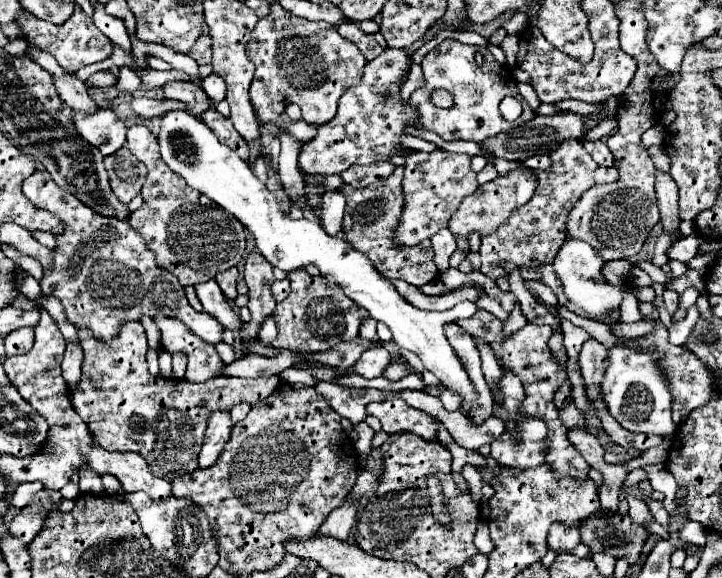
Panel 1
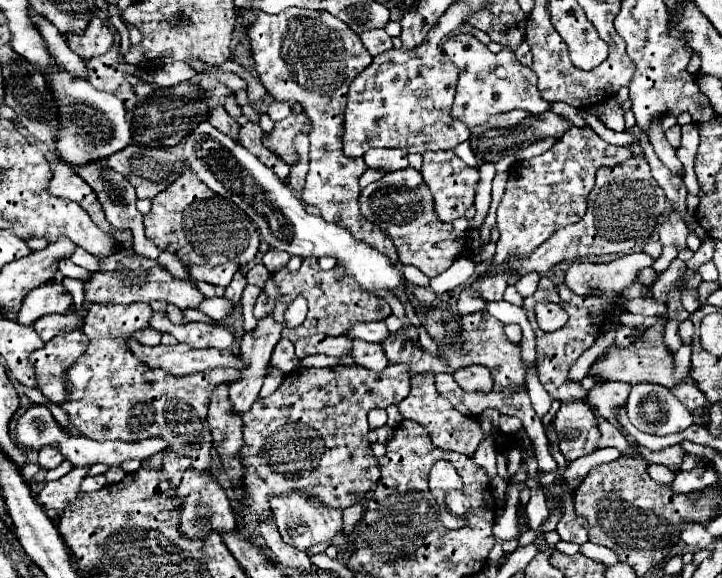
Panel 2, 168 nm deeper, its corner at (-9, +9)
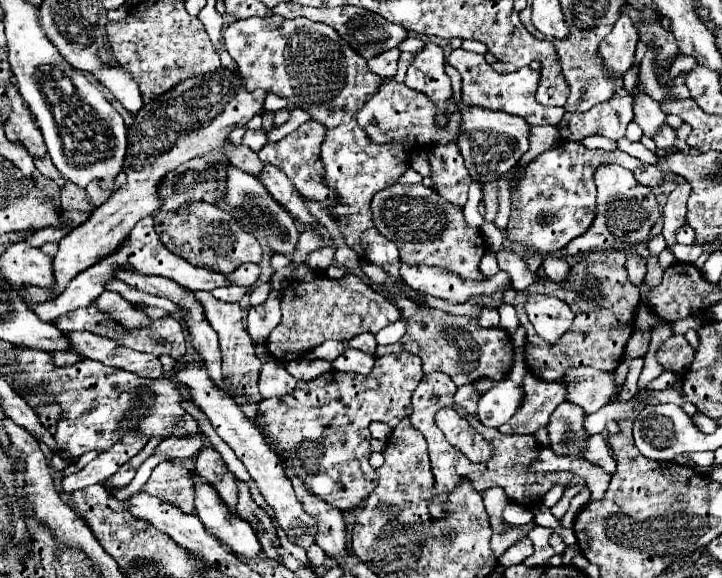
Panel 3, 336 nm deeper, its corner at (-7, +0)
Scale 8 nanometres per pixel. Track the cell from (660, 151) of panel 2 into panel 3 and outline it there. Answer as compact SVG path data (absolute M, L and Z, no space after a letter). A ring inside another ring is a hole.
M640 80L636 82L632 94L636 96L636 100L634 100L634 122L644 130L646 136L652 138L656 134L656 130L660 128L660 124L664 122L666 114L662 112L658 102L654 102L650 96L640 92Z

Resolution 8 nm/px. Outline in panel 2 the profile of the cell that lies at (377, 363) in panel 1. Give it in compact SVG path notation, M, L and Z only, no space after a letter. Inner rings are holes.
M354 341L354 353L350 353L354 357L354 361L366 369L372 371L384 371L388 365L386 353L382 349L380 343L368 343L368 341Z

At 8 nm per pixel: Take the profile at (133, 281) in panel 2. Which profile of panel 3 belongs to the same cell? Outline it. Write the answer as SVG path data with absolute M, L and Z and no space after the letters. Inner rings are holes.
M68 182L62 188L62 210L80 210L80 212L92 210L86 198L86 190L80 190L78 186L72 186L72 182Z

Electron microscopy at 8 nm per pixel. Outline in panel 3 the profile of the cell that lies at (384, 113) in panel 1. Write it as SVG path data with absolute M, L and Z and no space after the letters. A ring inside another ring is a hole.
M386 78L384 86L380 86L380 94L374 94L362 110L358 110L358 122L368 132L374 142L394 142L408 140L408 152L430 152L432 146L440 146L444 142L456 142L460 134L460 114L456 114L456 102L448 104L448 126L436 126L436 106L428 102L426 94L416 90L408 90L408 86L394 82L394 78Z

